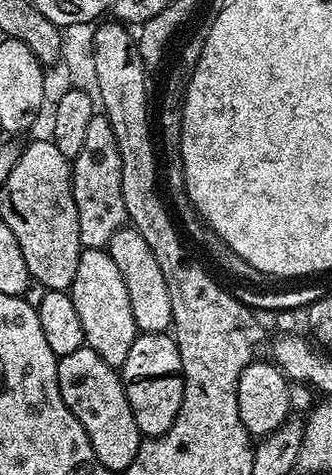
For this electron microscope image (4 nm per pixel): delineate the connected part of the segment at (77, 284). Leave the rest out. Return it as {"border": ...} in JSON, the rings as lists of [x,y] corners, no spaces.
{"border":[[[82,249],[79,268],[75,268],[75,280],[67,292],[73,298],[75,312],[79,312],[85,345],[103,356],[109,366],[120,368],[123,360],[127,360],[127,352],[131,352],[131,344],[135,344],[139,331],[131,313],[127,284],[123,284],[123,275],[119,273],[115,260],[111,260],[108,249]]]}

